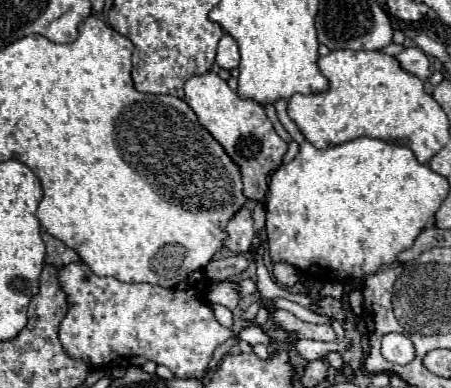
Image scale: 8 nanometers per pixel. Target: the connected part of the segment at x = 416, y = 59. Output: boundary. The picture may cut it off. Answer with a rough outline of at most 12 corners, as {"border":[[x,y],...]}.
{"border":[[419,47],[403,49],[397,61],[403,71],[425,81],[429,59]]}

